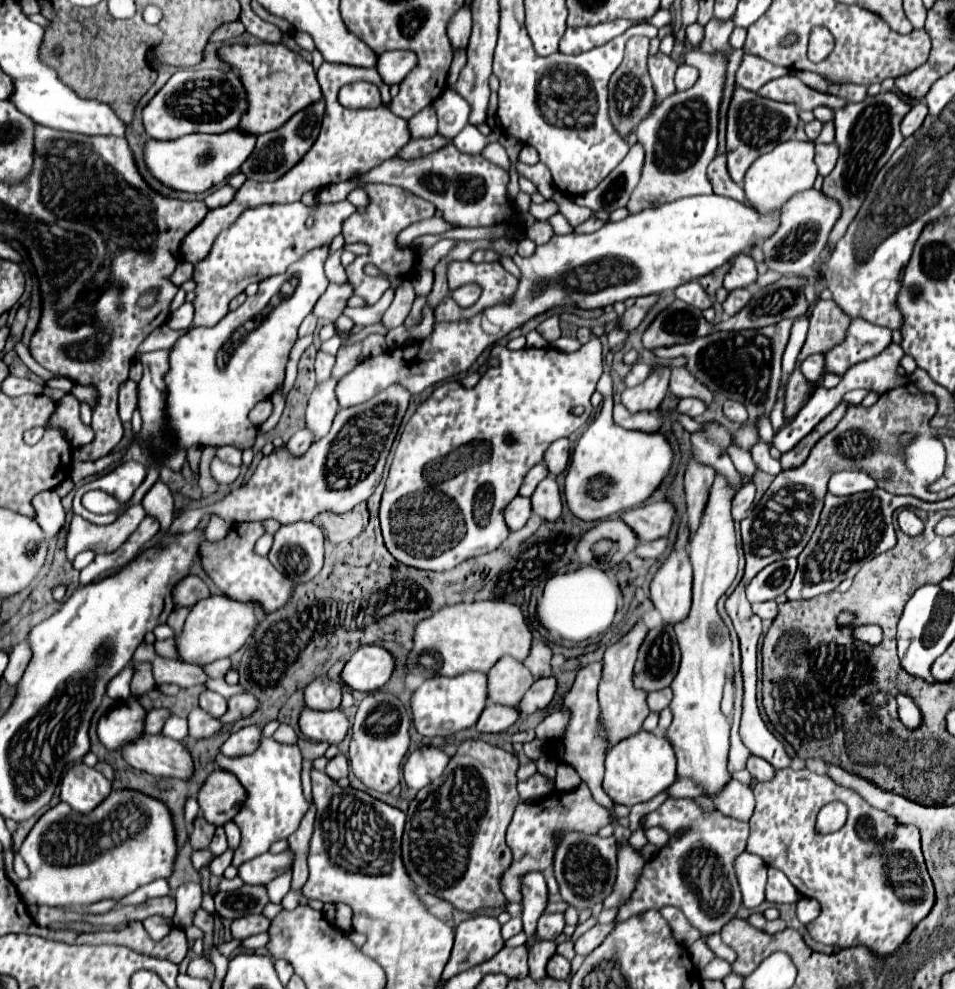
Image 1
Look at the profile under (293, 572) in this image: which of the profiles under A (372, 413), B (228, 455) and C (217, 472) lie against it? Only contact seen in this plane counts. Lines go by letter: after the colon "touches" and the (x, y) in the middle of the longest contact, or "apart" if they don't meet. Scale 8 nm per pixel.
A: touches (297, 521)
B: apart
C: apart

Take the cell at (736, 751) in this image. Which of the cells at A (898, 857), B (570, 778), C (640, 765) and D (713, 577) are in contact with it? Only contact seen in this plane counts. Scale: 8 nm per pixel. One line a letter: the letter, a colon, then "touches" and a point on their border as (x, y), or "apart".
A: touches (747, 761)
B: apart
C: apart
D: touches (729, 746)

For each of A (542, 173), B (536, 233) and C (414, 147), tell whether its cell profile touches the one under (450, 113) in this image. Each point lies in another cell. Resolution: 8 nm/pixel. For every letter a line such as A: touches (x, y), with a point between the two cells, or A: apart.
A: apart
B: apart
C: touches (443, 135)

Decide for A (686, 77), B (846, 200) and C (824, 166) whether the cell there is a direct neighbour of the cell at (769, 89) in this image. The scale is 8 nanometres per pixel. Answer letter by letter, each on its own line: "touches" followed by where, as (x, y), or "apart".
A: apart
B: touches (841, 107)
C: apart

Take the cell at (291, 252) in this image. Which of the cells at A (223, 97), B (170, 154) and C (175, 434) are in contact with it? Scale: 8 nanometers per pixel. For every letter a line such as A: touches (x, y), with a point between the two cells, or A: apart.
A: apart
B: apart
C: touches (293, 263)

